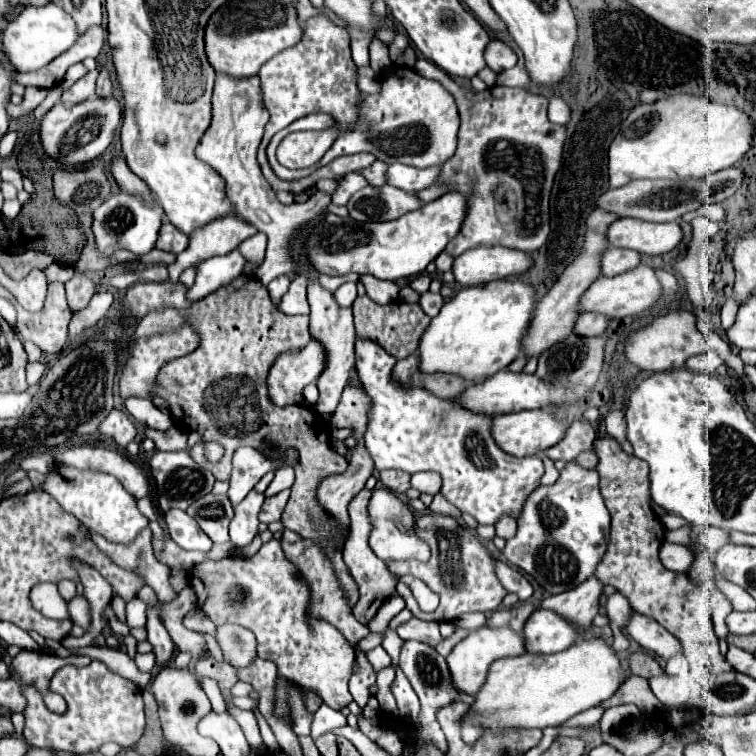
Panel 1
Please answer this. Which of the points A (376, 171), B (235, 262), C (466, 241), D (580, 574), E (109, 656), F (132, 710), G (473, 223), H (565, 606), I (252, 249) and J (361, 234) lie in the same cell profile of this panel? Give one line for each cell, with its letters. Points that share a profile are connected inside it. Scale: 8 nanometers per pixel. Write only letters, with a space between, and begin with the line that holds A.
A
B
C G
D
E
F
H
I
J

